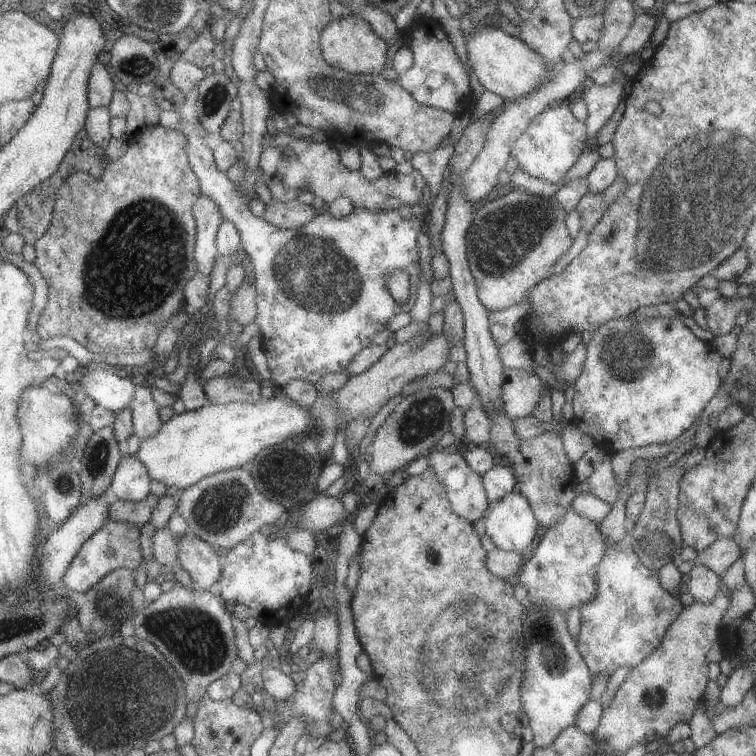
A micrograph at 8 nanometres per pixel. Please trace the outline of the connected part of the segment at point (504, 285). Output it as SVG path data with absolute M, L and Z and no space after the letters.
M513 188L509 194L501 198L495 198L491 202L483 200L475 206L473 220L467 230L467 260L469 270L475 278L477 298L487 312L505 310L513 304L519 304L529 290L533 290L539 282L543 282L549 276L549 270L573 244L573 238L569 238L565 228L565 216L567 212L563 212L563 208L555 204L553 198L545 200L541 196L531 196L517 188Z

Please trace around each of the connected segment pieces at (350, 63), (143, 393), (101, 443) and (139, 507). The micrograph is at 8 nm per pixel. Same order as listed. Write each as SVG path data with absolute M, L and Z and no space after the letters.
M345 16L345 18L331 20L323 28L319 36L319 48L321 48L323 60L337 70L343 70L353 76L369 76L369 74L379 76L381 70L385 68L389 44L383 38L379 38L363 18Z
M137 386L127 408L131 410L131 430L141 442L151 438L163 426L157 416L159 408L151 400L151 386Z
M111 428L97 430L89 436L83 454L77 460L77 474L81 482L81 504L99 498L117 470L121 456L117 452L117 440Z
M147 494L145 500L139 500L139 502L115 500L109 506L109 520L129 522L129 524L141 528L143 524L147 524L151 520L151 514L157 504L159 504L159 496L151 496L151 494Z

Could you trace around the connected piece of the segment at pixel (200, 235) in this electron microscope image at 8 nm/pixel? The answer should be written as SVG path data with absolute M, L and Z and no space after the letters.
M201 196L193 204L193 218L195 218L195 248L193 248L193 258L197 272L211 276L213 260L217 258L217 230L223 224L223 216L219 214L217 204Z

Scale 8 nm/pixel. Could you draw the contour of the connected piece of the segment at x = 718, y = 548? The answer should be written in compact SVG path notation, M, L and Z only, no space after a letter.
M721 538L715 540L713 544L709 544L703 552L699 552L693 562L695 566L705 566L711 572L715 572L717 576L723 576L723 572L737 560L741 558L741 550L735 544L733 538Z

